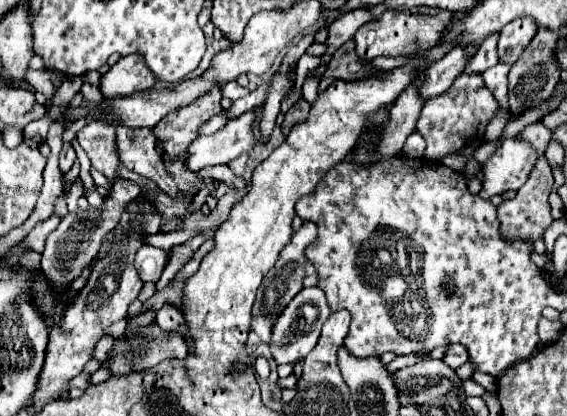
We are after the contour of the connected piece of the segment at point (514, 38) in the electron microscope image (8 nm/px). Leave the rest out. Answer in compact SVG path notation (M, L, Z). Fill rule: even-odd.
M518 18L518 20L510 22L508 26L504 26L504 30L498 36L500 62L512 66L520 58L524 48L532 42L532 38L536 36L536 30L538 28L532 22L532 18Z

